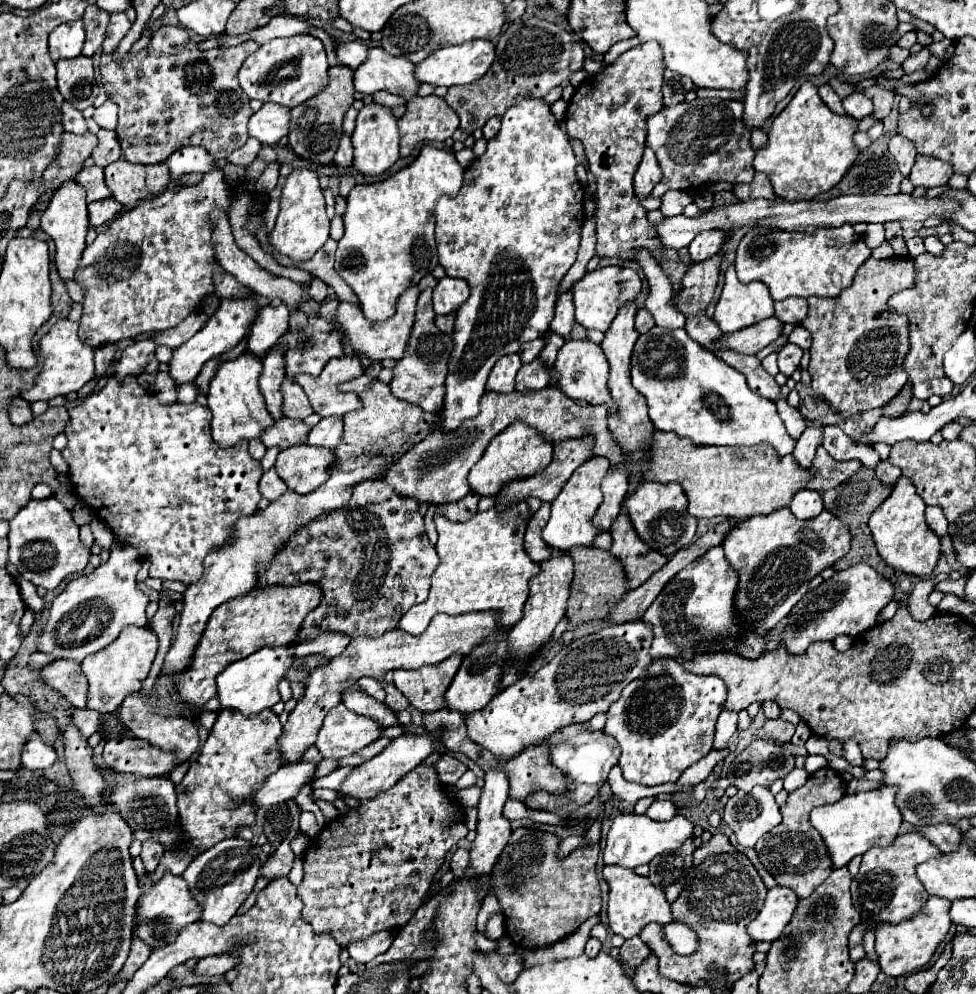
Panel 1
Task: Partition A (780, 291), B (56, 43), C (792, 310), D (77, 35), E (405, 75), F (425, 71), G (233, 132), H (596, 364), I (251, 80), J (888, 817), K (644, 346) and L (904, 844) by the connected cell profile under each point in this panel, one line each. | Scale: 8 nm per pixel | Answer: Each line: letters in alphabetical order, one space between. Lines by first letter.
A
B D
C
E
F
G
H
I
J
K
L

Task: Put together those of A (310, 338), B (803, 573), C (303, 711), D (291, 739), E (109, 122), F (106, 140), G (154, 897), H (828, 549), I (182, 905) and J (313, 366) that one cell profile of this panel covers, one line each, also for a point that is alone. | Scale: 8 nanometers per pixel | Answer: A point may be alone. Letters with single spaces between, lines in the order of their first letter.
A J
B H
C D
E
F
G I

